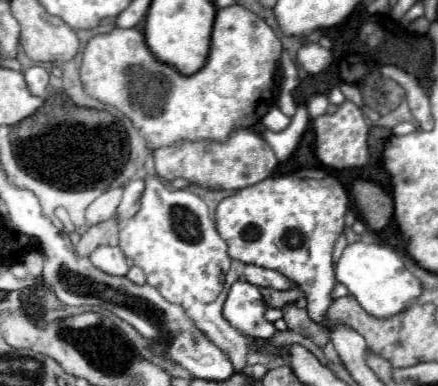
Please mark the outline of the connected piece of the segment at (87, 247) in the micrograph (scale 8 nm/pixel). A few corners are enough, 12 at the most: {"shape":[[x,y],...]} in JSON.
{"shape":[[117,216],[93,224],[77,244],[77,254],[89,256],[97,246],[119,242]]}

